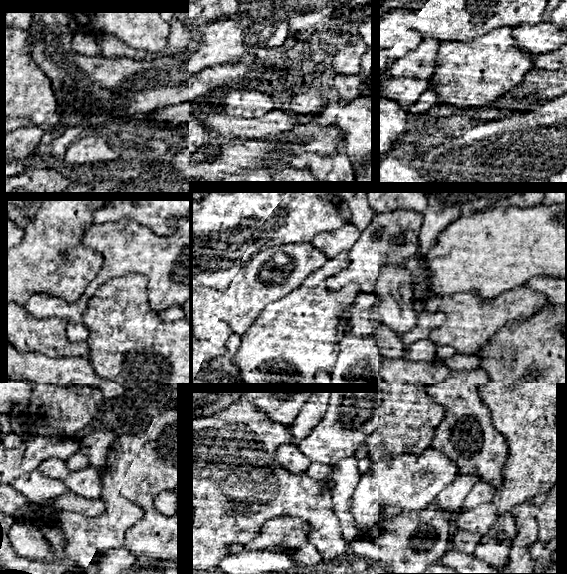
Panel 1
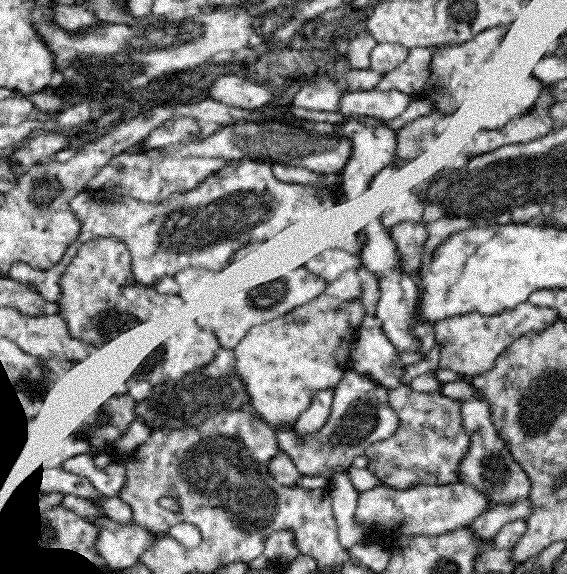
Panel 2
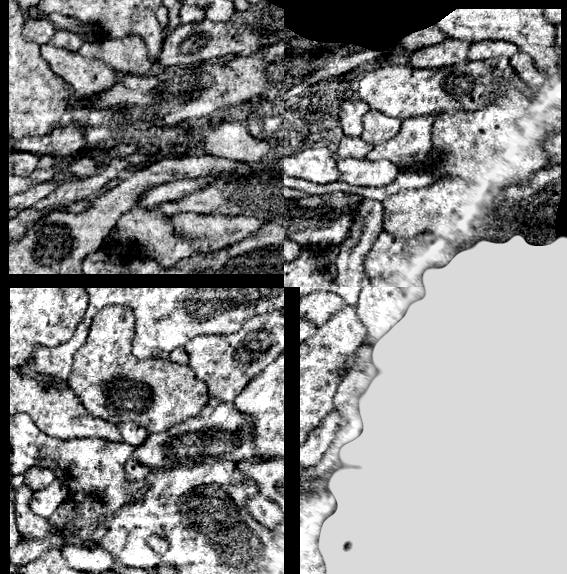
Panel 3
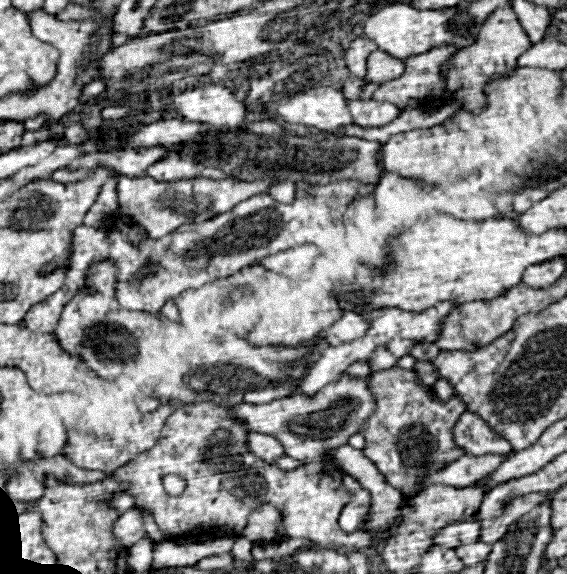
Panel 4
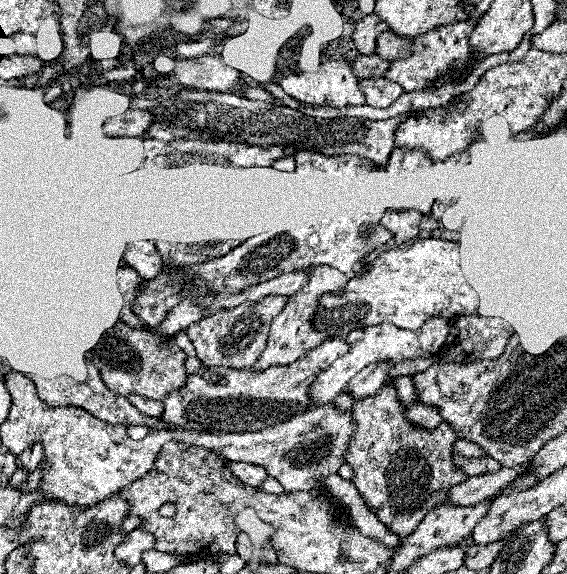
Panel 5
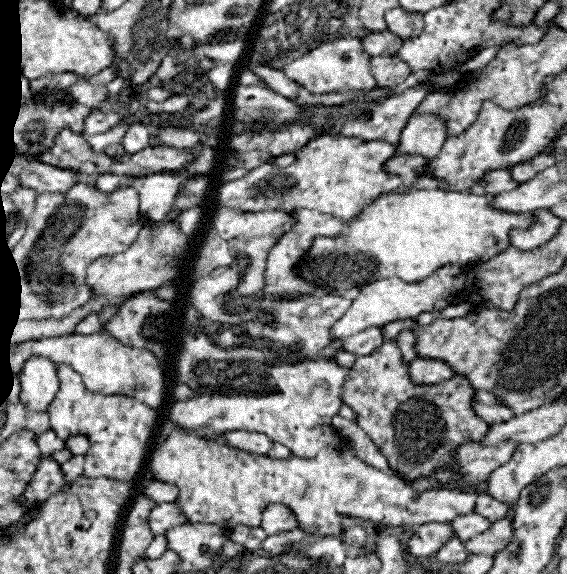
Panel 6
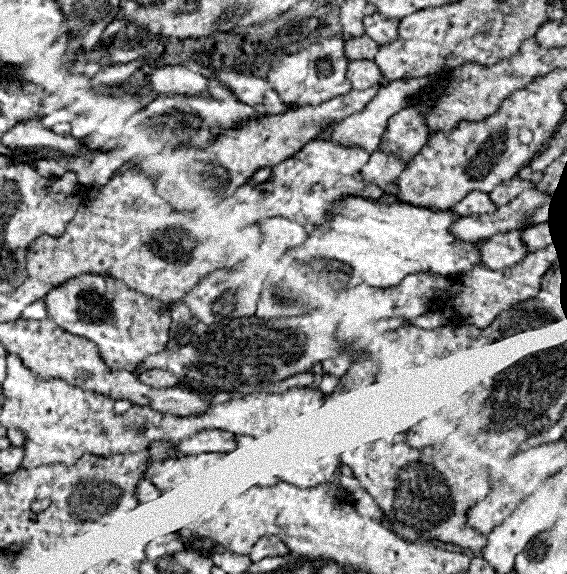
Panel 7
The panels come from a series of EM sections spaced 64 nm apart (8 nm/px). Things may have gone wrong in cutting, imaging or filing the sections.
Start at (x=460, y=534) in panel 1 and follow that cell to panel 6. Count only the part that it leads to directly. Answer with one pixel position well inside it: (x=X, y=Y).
(x=467, y=526)

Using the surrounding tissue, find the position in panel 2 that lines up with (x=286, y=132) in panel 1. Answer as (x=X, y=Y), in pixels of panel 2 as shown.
(x=292, y=124)

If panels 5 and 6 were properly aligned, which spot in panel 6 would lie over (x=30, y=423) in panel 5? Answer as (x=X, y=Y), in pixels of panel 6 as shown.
(x=80, y=409)

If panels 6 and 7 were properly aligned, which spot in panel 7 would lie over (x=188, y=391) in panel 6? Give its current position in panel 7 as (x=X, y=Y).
(x=177, y=394)

